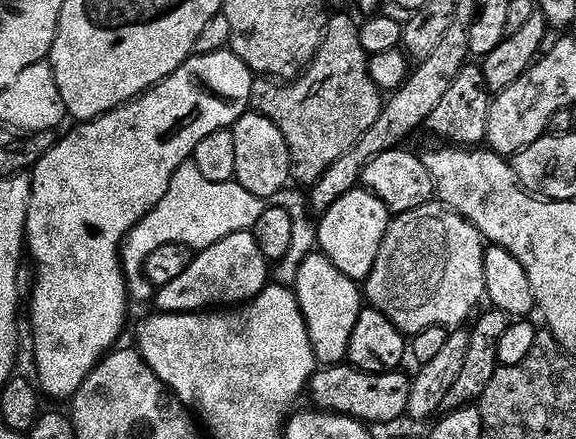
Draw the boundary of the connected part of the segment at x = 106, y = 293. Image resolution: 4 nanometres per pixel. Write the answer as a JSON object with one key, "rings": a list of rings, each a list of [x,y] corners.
{"rings":[[[230,49],[195,54],[132,102],[94,122],[76,125],[72,134],[64,138],[62,135],[33,167],[25,246],[29,258],[35,261],[35,287],[31,290],[34,377],[46,397],[48,394],[51,398],[74,399],[83,381],[122,336],[127,322],[129,283],[121,261],[121,247],[127,235],[169,192],[177,168],[192,161],[197,144],[217,130],[234,127],[236,120],[248,113],[254,83],[252,70]]]}

